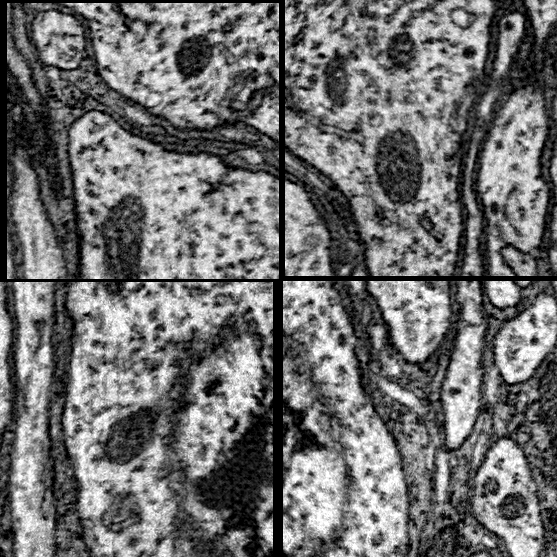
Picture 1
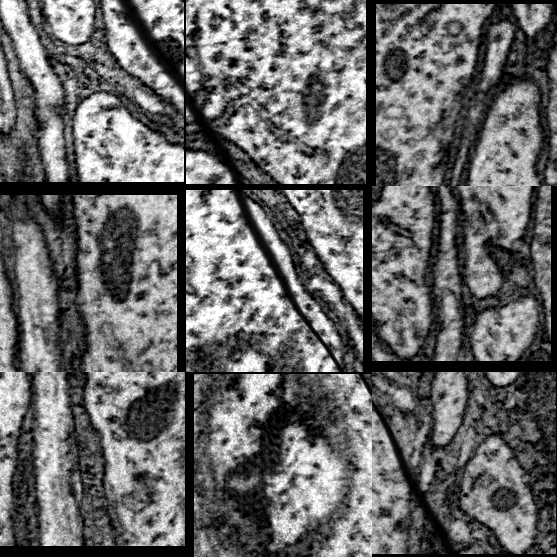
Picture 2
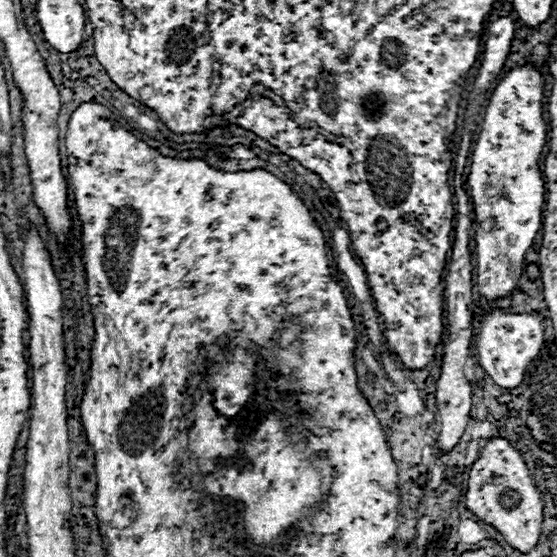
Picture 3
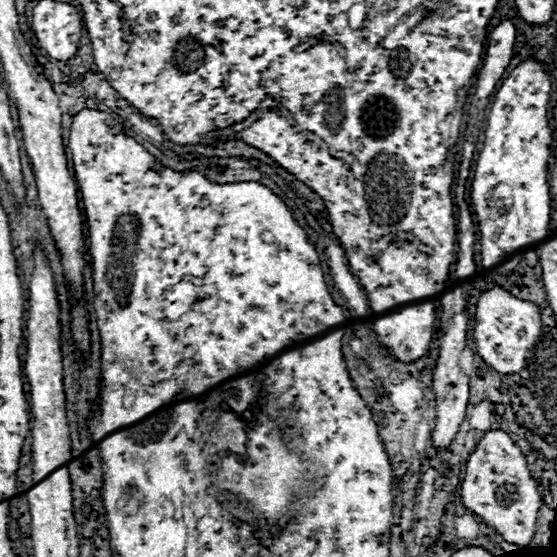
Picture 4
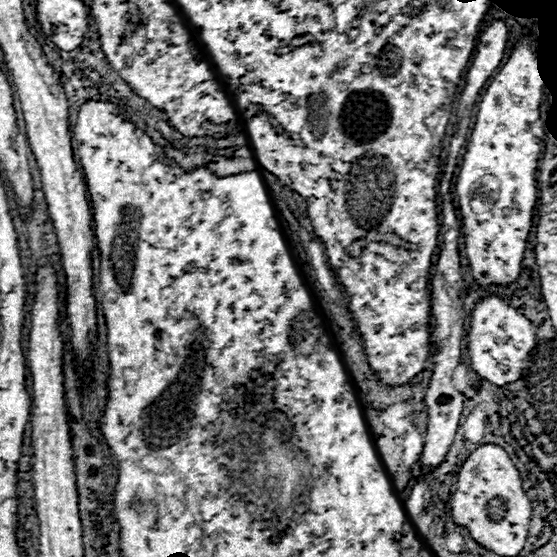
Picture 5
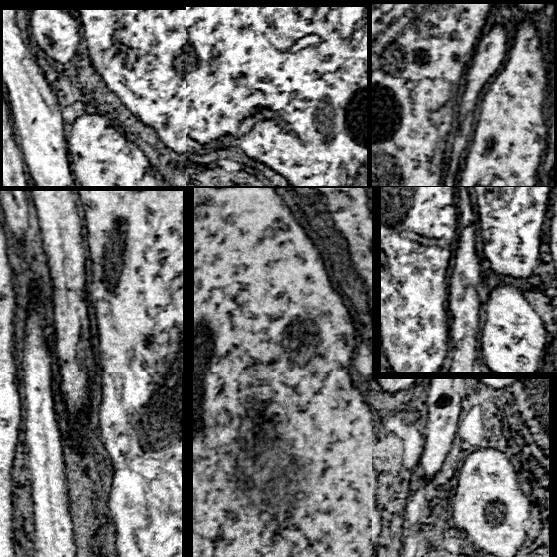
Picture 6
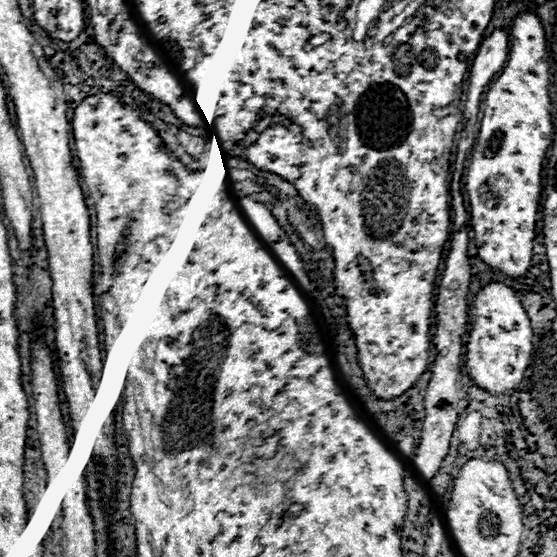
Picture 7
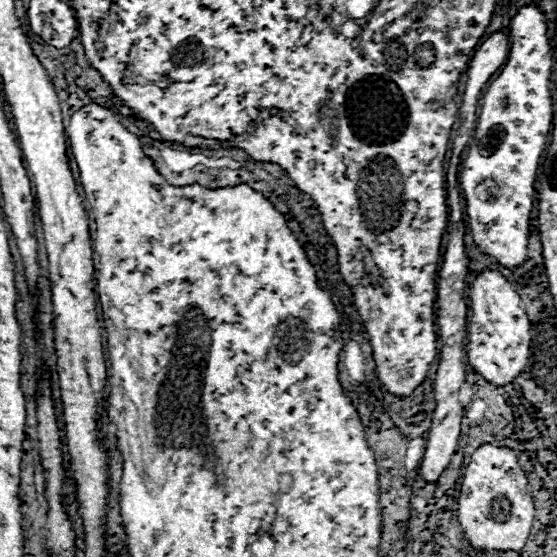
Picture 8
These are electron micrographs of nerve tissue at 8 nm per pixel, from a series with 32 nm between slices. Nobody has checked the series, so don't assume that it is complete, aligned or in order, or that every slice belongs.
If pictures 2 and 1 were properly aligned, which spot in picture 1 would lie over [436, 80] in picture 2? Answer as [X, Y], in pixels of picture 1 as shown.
[446, 69]

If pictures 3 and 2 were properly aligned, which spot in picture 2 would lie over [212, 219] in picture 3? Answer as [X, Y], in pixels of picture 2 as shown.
[205, 223]

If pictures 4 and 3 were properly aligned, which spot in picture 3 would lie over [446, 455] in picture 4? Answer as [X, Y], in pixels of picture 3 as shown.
[448, 463]

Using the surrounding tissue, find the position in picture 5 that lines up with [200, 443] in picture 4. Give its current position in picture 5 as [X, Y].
[212, 446]

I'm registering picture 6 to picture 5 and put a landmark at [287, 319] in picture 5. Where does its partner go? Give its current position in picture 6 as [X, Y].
[283, 328]

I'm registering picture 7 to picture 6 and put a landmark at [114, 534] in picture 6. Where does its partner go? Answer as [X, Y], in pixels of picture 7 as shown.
[131, 536]

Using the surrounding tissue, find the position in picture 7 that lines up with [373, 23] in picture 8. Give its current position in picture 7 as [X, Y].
[382, 28]

